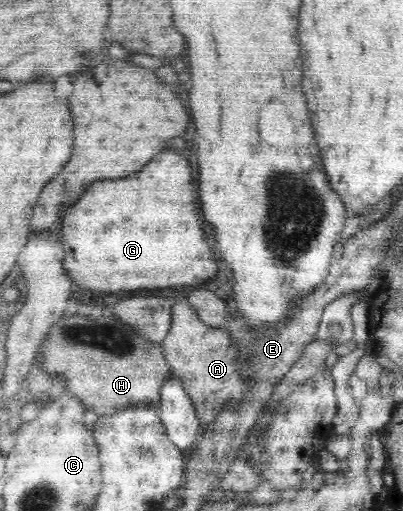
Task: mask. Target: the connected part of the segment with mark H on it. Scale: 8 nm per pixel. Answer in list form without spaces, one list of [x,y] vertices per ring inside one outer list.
[[[78,313],[74,314],[72,319],[65,315],[50,327],[34,363],[40,364],[40,368],[49,372],[51,378],[57,374],[64,376],[66,391],[78,397],[87,410],[93,410],[98,415],[118,413],[118,410],[132,406],[158,405],[161,388],[173,376],[161,344],[138,336],[138,332],[134,332],[134,329],[130,329],[124,322],[78,317]]]

